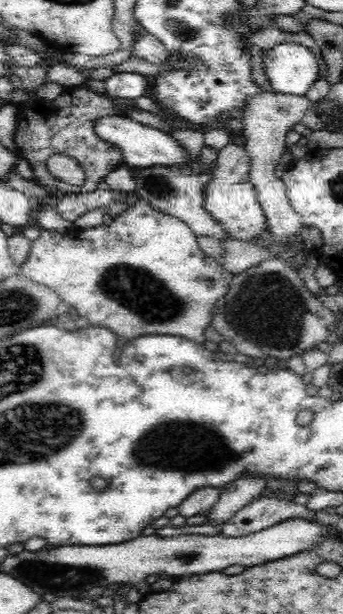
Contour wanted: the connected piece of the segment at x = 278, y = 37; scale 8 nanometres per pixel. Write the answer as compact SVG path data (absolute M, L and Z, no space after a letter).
M264 28L258 31L258 33L254 33L254 35L246 37L246 39L242 41L242 44L249 47L247 43L254 43L254 45L258 45L262 51L268 51L268 49L272 49L274 45L280 45L280 43L284 43L284 41L300 43L304 47L311 49L312 53L315 53L316 56L322 56L321 50L318 49L318 44L304 31L283 32L282 30L278 30L278 28Z

